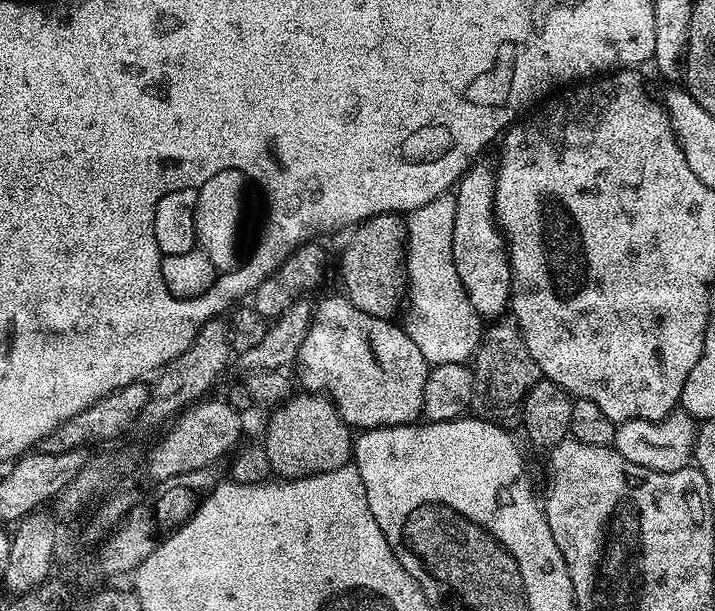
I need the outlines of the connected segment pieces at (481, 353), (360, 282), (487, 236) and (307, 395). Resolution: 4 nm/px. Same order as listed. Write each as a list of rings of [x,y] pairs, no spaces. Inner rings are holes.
[[[496,322],[493,324],[496,324],[493,326],[493,328],[485,327],[483,329],[481,338],[480,338],[480,346],[476,350],[476,354],[474,357],[474,371],[476,374],[476,398],[474,401],[474,412],[479,419],[482,420],[490,420],[493,422],[508,422],[504,420],[508,420],[511,418],[512,415],[517,415],[518,409],[523,405],[524,399],[526,398],[526,394],[529,392],[529,390],[534,387],[535,384],[537,384],[541,377],[540,374],[540,367],[537,366],[537,364],[534,362],[534,358],[530,358],[530,350],[526,350],[526,342],[522,338],[522,334],[520,333],[519,328],[516,327],[515,323],[508,322],[508,324],[500,324],[504,322]]]
[[[387,212],[386,214],[378,214],[371,216],[362,224],[355,225],[351,229],[352,237],[348,240],[348,245],[344,248],[344,253],[340,256],[340,280],[344,283],[342,288],[343,295],[347,296],[350,302],[354,302],[354,306],[358,306],[358,310],[366,310],[366,314],[374,314],[375,316],[382,316],[385,318],[395,317],[395,312],[399,313],[402,308],[402,297],[406,292],[406,273],[404,271],[404,253],[406,251],[406,224],[399,215]]]
[[[481,162],[473,163],[472,167],[460,177],[455,189],[454,195],[456,205],[454,206],[454,270],[458,270],[458,278],[462,278],[462,286],[466,290],[466,294],[470,298],[470,302],[474,306],[474,310],[482,318],[488,316],[496,316],[492,318],[500,318],[503,312],[509,307],[512,298],[512,263],[508,261],[508,241],[496,221],[496,171],[495,167],[488,164],[480,164]]]
[[[307,390],[301,393],[301,396],[297,394],[288,396],[283,403],[271,409],[272,417],[268,420],[268,433],[262,437],[266,458],[270,458],[273,473],[286,480],[297,480],[300,476],[313,476],[330,470],[338,470],[353,459],[354,432],[340,417],[340,411],[336,409],[335,404],[323,394],[313,394]]]

